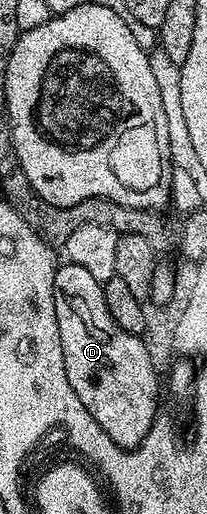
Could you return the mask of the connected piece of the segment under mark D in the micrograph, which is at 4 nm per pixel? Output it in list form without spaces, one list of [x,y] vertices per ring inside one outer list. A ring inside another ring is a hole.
[[[58,264],[53,294],[67,383],[79,395],[79,403],[91,411],[91,419],[111,435],[114,443],[124,449],[137,448],[159,416],[157,369],[148,347],[138,334],[123,331],[111,319],[107,299],[103,299],[102,282],[96,281],[84,267]]]

